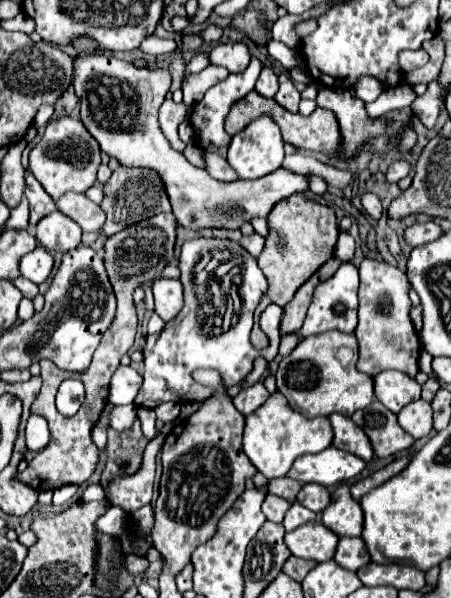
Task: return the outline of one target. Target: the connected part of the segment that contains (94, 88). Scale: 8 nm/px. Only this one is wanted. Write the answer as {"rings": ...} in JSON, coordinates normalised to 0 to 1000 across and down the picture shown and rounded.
{"rings":[[[164,94],[160,144],[177,164],[177,201],[217,234],[222,247],[279,278],[324,278],[350,284],[377,328],[381,355],[399,378],[443,388],[457,381],[532,385],[559,365],[590,365],[603,344],[652,324],[683,321],[678,294],[639,284],[603,288],[572,301],[483,304],[452,281],[421,274],[404,254],[377,247],[350,214],[350,181],[377,147],[377,120],[364,114],[297,114],[253,94]]]}

